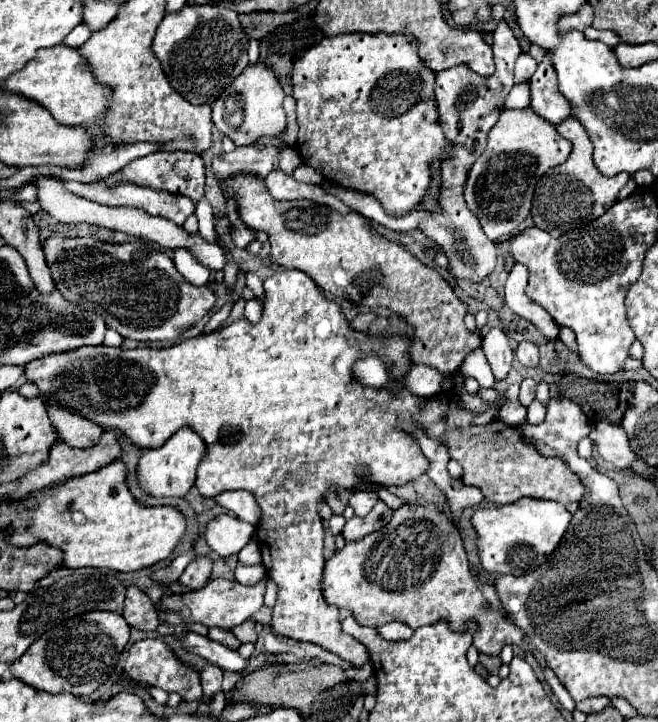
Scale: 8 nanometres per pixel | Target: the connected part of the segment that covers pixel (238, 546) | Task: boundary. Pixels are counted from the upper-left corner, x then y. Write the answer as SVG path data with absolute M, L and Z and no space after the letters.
M217 515L207 523L203 535L215 553L227 557L239 553L253 539L253 533L255 527L251 523L229 515Z

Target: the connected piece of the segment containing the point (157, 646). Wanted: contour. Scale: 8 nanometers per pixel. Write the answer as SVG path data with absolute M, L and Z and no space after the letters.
M147 639L147 641L133 643L133 647L129 649L129 655L127 655L127 661L125 661L125 671L137 683L143 683L147 687L159 687L167 693L179 693L181 699L187 703L191 703L191 701L203 703L203 689L201 689L199 671L189 667L187 663L183 663L173 653L173 649L161 639Z

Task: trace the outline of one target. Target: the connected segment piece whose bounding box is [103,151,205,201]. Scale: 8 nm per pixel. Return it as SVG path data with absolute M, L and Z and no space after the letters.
M175 151L175 153L151 153L147 157L131 161L127 167L117 171L115 175L103 179L105 183L115 183L115 181L133 181L141 187L153 187L153 189L165 189L175 195L185 195L193 201L199 201L205 191L205 165L201 161L201 155L197 153L187 153L187 151Z

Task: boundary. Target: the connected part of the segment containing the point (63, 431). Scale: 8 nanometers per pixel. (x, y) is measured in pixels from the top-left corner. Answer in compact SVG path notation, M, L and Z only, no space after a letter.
M49 403L47 413L59 431L59 439L69 443L69 447L77 447L77 449L95 447L95 443L99 443L105 431L103 427L91 423L89 419L83 419L75 411L67 411L65 407L59 407L59 403L53 403L53 407Z

